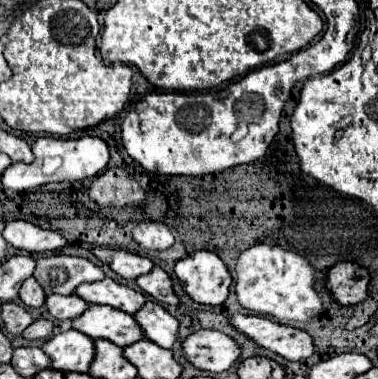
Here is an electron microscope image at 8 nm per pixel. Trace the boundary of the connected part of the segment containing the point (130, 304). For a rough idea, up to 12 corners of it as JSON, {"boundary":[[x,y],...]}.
{"boundary":[[111,278],[81,284],[87,304],[135,314],[145,296]]}

